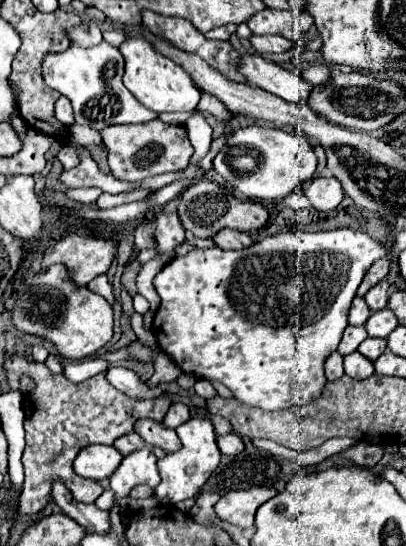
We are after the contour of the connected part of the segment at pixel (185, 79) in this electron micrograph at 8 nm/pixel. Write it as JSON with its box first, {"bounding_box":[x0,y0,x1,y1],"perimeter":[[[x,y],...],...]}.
{"bounding_box":[120,37,200,113],"perimeter":[[[128,37],[120,45],[120,53],[126,61],[126,73],[124,73],[124,85],[126,89],[150,111],[162,113],[180,113],[180,111],[194,111],[200,101],[200,91],[194,85],[192,77],[174,61],[168,57],[156,53],[150,43],[146,43],[142,37]]]}

